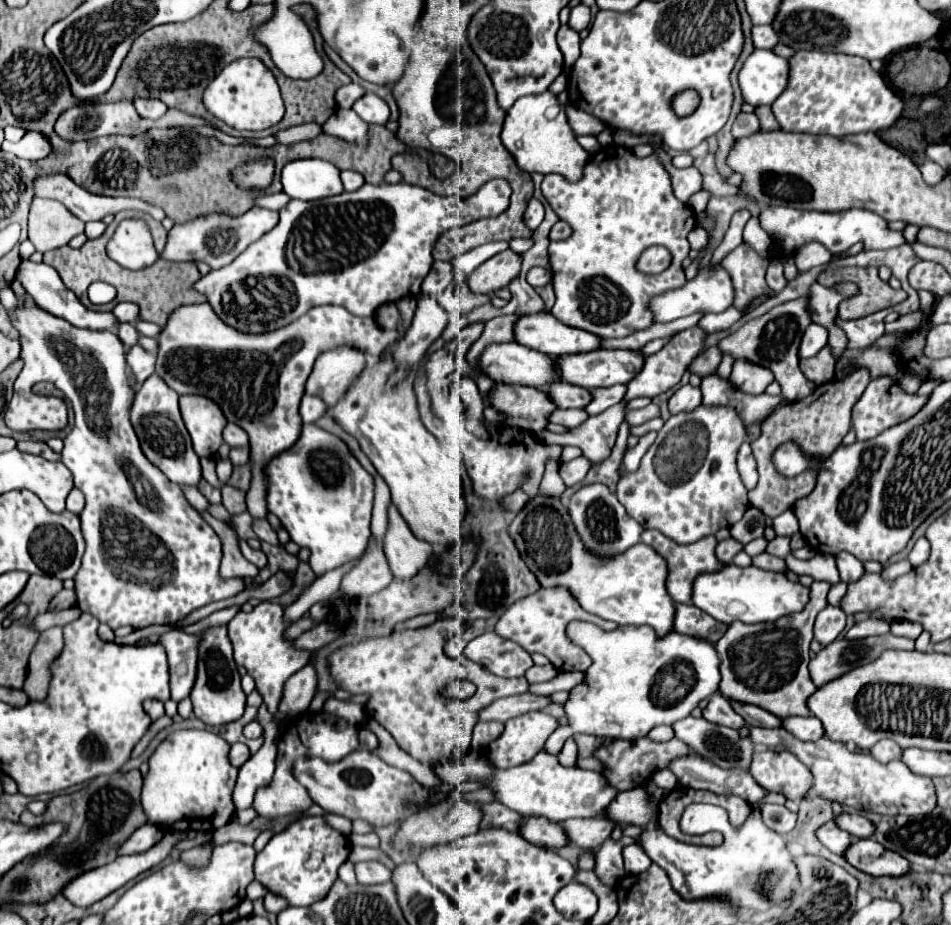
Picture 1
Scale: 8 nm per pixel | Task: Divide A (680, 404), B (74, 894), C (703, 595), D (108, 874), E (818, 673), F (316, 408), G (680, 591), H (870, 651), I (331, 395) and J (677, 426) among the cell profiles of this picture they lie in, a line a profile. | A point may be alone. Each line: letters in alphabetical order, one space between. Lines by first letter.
A
B D
C
E H
F
G
I
J

